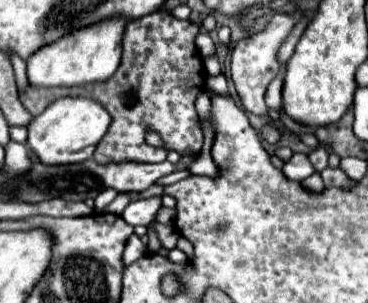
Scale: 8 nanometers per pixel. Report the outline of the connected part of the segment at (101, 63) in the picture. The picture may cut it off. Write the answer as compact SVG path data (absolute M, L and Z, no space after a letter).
M100 22L98 26L90 26L90 30L78 30L78 34L70 34L70 38L54 42L54 46L44 46L42 50L38 50L38 54L32 54L28 60L26 74L30 86L70 88L92 82L106 82L106 78L110 78L120 66L124 26L126 22Z

